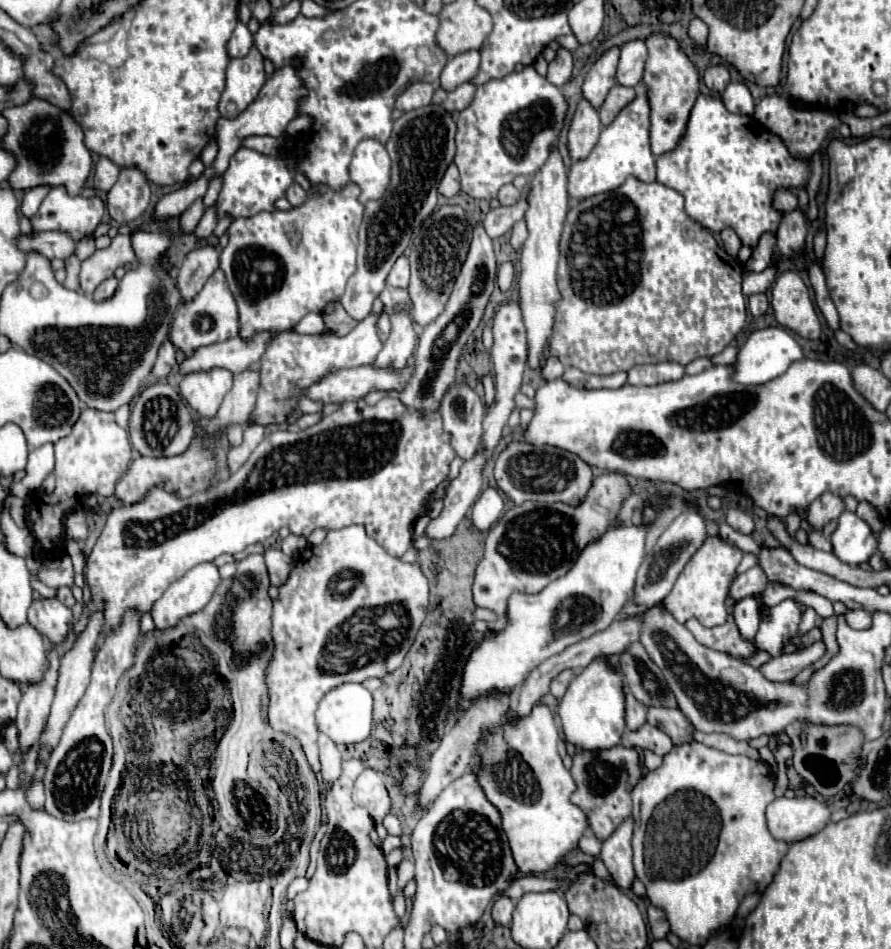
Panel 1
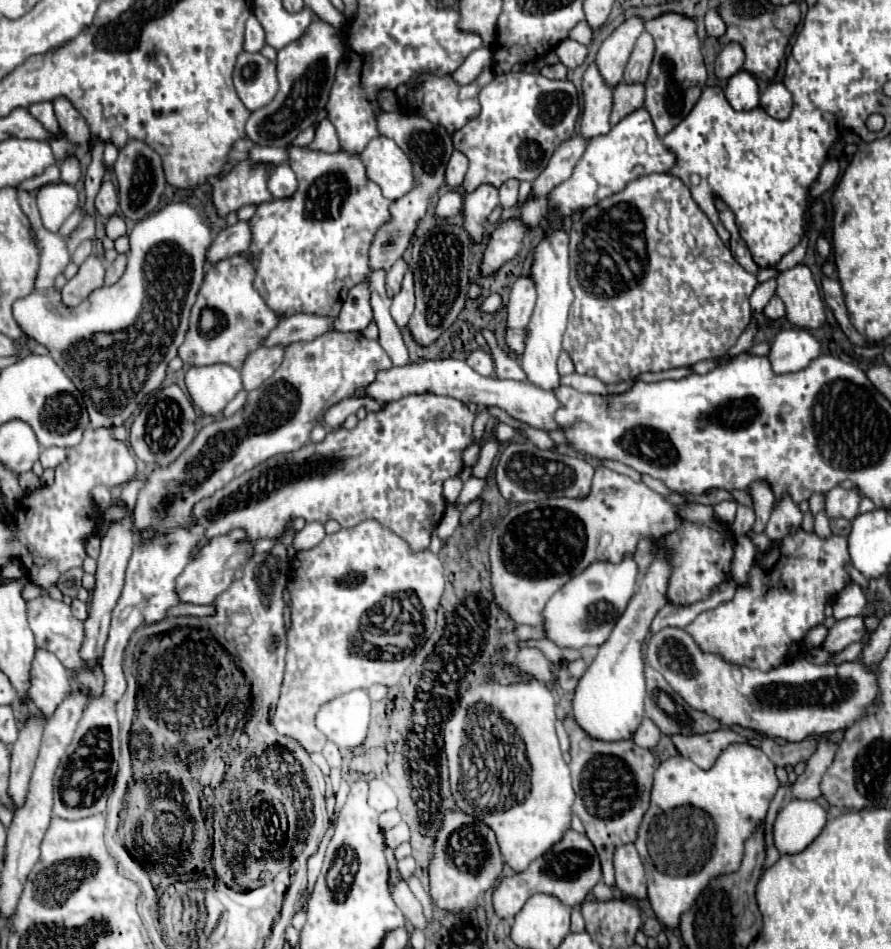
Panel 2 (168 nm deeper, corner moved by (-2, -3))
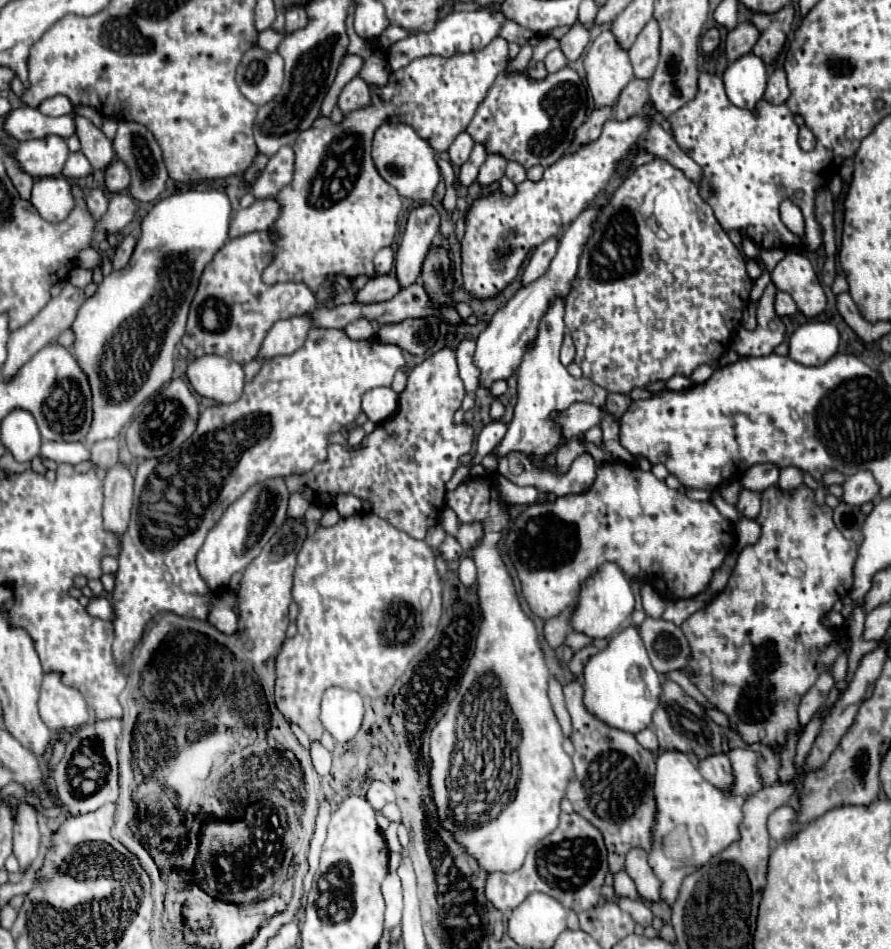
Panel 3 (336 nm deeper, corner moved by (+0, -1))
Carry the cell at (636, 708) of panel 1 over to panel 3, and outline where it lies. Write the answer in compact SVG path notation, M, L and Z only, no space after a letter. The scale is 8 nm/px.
M646 727L640 733L636 733L636 739L640 741L640 745L644 745L650 751L656 751L658 749L658 741L656 741L656 735L654 735L652 727Z

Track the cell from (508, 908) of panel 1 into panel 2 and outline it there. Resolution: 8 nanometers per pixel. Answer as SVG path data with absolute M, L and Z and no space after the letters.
M568 829L564 837L558 843L554 843L542 857L534 859L526 871L500 877L492 893L494 911L498 917L510 921L522 909L526 899L536 893L554 895L566 907L576 907L584 903L584 899L592 893L594 885L600 881L602 881L602 869L600 869L600 859L592 841L586 835L576 833L574 829Z

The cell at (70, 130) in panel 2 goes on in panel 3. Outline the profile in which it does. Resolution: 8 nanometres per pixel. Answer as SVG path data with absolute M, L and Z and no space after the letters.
M74 115L74 123L76 123L76 135L82 145L82 153L86 155L86 159L94 169L104 169L114 157L112 141L106 139L106 135L82 115Z

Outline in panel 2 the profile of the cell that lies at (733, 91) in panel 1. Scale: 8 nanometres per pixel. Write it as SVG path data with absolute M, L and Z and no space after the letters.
M740 69L736 75L728 79L726 85L726 99L736 111L750 111L758 107L760 93L758 93L758 83L756 77L744 69Z

